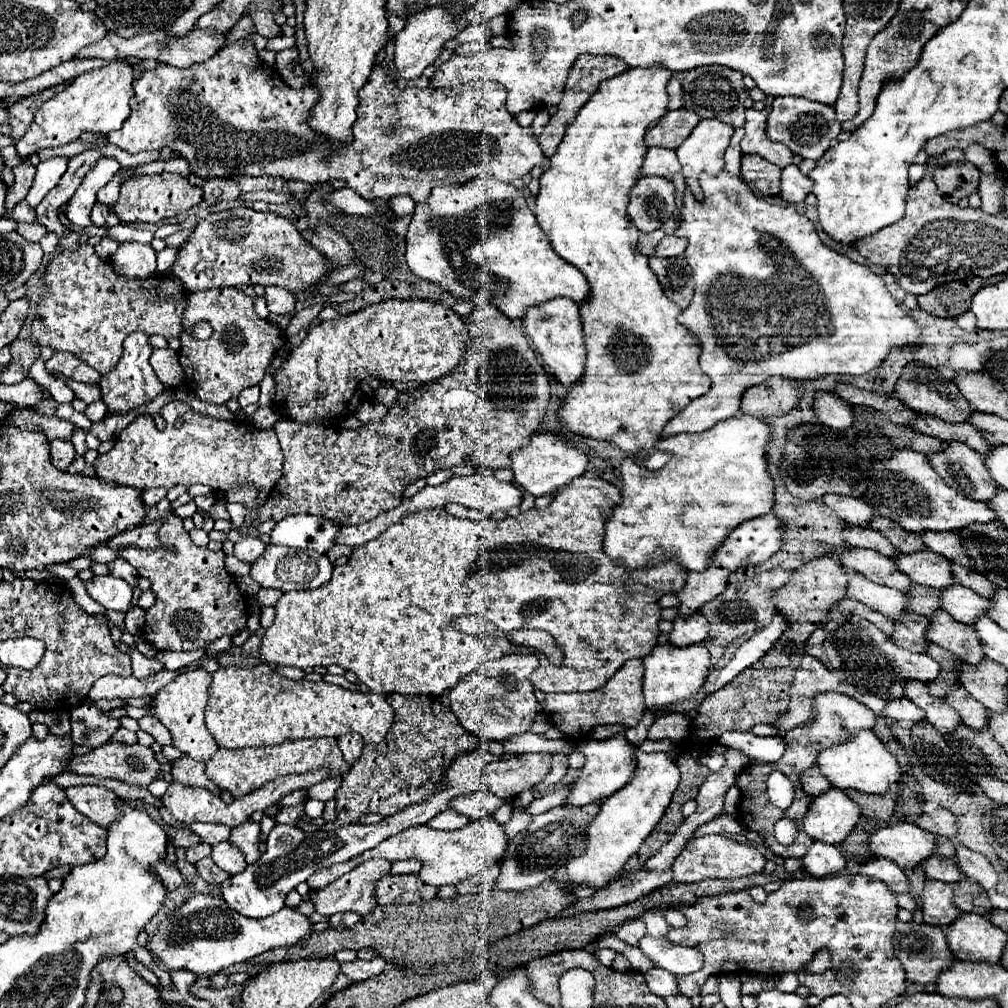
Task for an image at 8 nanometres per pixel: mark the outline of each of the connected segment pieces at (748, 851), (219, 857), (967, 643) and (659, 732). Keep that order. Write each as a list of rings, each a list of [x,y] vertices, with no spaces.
[[[721,834],[701,836],[701,838],[689,840],[689,844],[677,856],[673,864],[673,876],[675,876],[673,880],[675,882],[699,882],[705,878],[743,878],[743,876],[763,872],[765,862],[767,862],[765,856],[751,844],[739,844]]]
[[[219,842],[219,844],[215,844],[213,852],[211,852],[211,858],[213,858],[213,862],[219,868],[223,868],[229,874],[239,874],[247,866],[245,860],[243,860],[243,854],[231,842]]]
[[[939,610],[931,618],[931,628],[927,632],[929,642],[957,654],[967,664],[979,664],[985,654],[979,646],[979,634],[967,624],[953,620],[945,610]]]
[[[669,712],[655,720],[655,724],[649,728],[649,740],[685,740],[689,734],[689,718],[683,712]]]

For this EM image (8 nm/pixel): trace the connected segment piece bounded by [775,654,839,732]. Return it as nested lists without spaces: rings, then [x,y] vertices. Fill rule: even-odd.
[[[805,654],[799,670],[795,672],[795,682],[791,686],[789,712],[777,720],[775,728],[779,732],[787,732],[795,726],[807,724],[811,718],[815,718],[815,708],[813,708],[815,694],[833,692],[837,688],[839,680],[823,666],[823,662],[817,660],[815,656]]]

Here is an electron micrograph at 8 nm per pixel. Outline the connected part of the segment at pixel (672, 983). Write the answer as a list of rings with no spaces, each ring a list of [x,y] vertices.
[[[653,967],[645,973],[645,980],[651,992],[661,998],[667,998],[669,994],[679,994],[676,977],[664,969]]]

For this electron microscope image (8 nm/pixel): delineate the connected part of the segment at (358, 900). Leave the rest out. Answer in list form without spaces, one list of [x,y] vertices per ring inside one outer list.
[[[383,858],[367,860],[367,862],[359,864],[355,870],[341,876],[339,880],[331,882],[329,886],[325,886],[321,890],[311,890],[309,902],[315,906],[315,912],[325,914],[325,916],[331,916],[331,914],[337,914],[337,912],[357,912],[359,916],[371,914],[371,910],[375,910],[375,906],[377,906],[375,886],[377,886],[379,878],[383,878],[389,870],[391,870],[391,862],[387,862]]]

